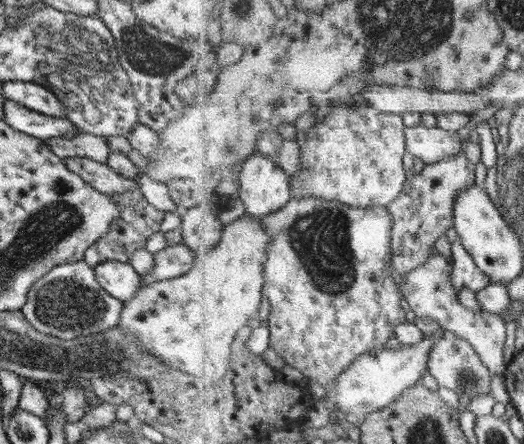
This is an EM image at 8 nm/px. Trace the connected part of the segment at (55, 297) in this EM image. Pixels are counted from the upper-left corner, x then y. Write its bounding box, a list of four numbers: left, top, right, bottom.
[20,260,123,340]

